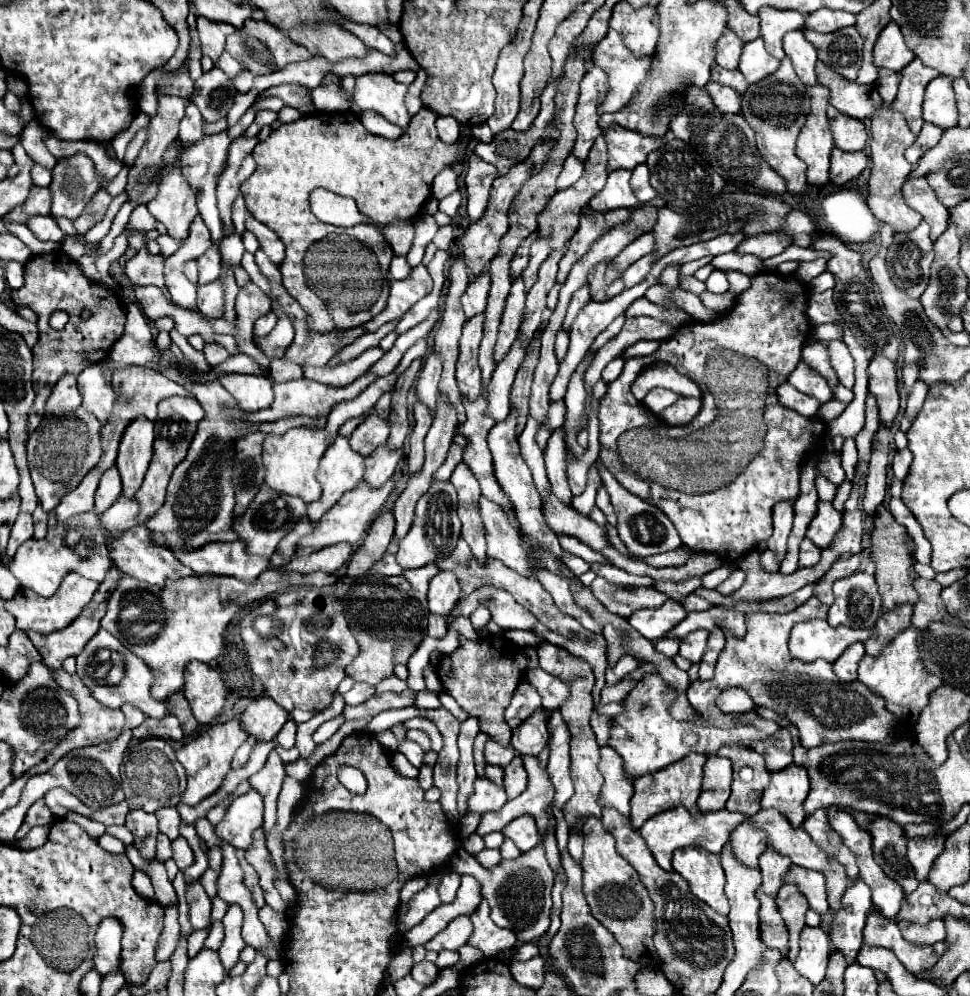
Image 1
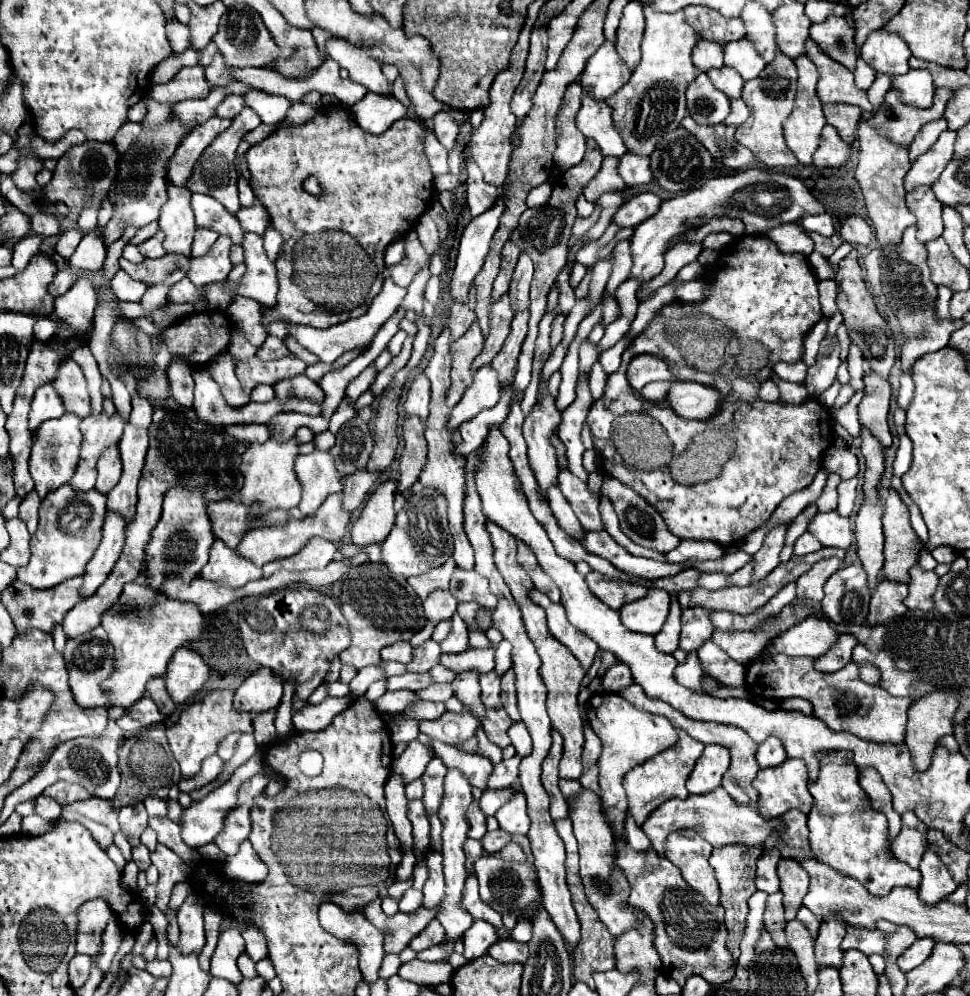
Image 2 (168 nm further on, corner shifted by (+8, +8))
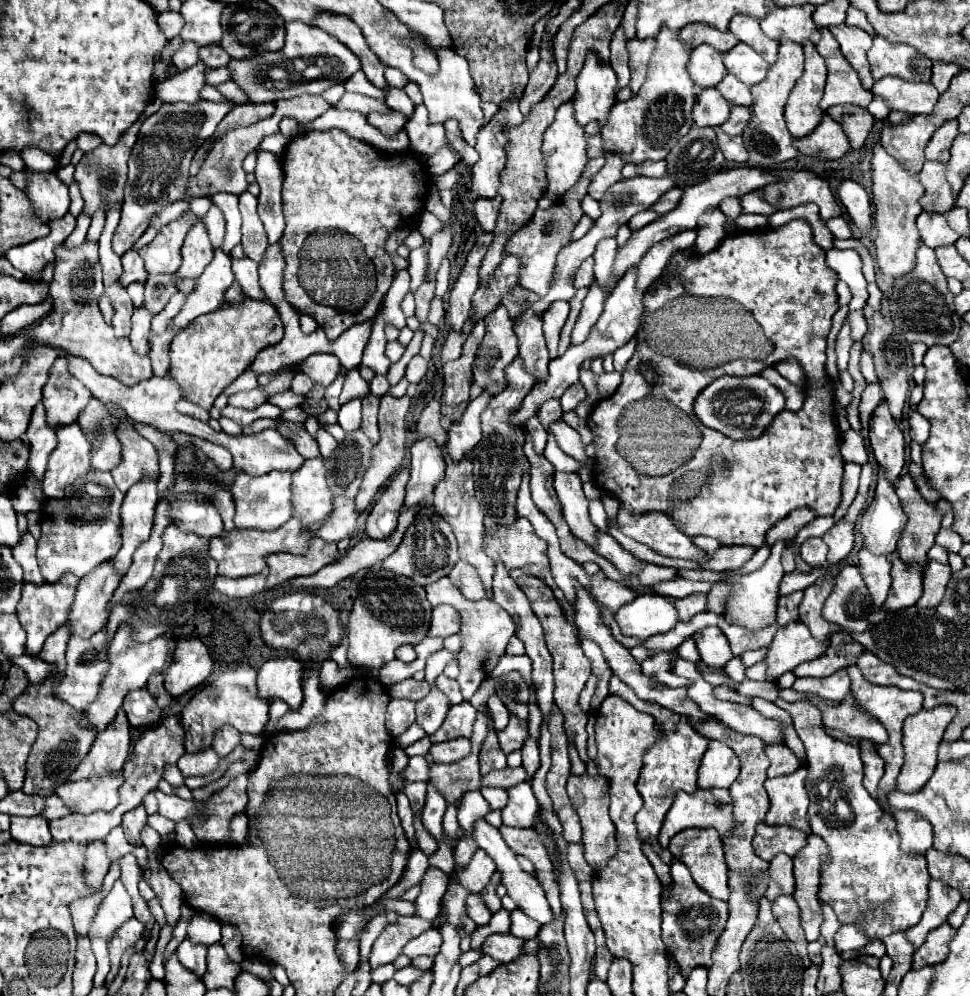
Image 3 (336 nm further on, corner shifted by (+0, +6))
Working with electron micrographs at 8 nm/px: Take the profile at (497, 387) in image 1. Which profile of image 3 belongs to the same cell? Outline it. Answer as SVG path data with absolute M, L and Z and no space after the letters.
M483 392L479 398L469 402L463 418L459 424L453 424L449 430L449 440L447 440L447 452L453 462L459 462L465 458L481 440L481 428L479 428L479 416L487 408L491 396Z

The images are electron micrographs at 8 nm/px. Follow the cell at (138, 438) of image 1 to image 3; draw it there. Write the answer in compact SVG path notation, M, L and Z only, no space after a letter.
M143 480L141 484L129 488L129 492L125 494L121 506L123 546L111 560L119 576L123 576L131 566L131 558L137 546L151 536L157 502L157 480Z

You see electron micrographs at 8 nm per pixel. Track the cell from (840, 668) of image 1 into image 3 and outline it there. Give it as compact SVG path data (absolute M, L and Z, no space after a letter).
M835 632L829 638L829 646L825 654L811 662L799 664L795 670L795 676L817 676L817 678L831 676L839 668L847 668L855 664L861 652L863 652L863 646L855 642L847 632Z

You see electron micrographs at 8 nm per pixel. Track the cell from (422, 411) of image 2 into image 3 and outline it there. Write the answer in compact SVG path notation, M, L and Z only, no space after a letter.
M437 400L429 402L419 418L417 424L417 438L433 438L437 442L437 446L443 446L447 442L447 430L441 424L441 412L439 412L441 404Z

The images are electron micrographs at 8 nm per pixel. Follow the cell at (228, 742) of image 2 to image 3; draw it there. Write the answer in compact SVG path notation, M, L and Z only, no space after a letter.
M223 724L221 728L215 730L215 734L213 734L213 750L219 756L227 756L237 744L239 744L239 732L233 726Z

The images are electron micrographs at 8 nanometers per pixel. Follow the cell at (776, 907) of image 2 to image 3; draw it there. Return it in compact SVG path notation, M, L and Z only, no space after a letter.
M779 896L773 902L773 916L795 944L805 944L805 934L801 928L801 910L791 896Z

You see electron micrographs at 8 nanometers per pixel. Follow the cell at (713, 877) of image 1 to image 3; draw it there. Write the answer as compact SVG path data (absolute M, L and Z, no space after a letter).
M689 828L689 830L683 830L677 836L673 836L673 840L669 844L669 850L677 860L687 864L687 868L691 870L691 876L697 882L697 886L701 886L709 896L721 898L721 900L729 898L727 864L725 864L725 854L723 854L723 842L721 842L719 834L713 828Z

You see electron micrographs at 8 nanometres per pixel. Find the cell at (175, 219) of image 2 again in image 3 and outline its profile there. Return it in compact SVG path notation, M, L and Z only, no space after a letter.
M201 222L189 230L181 254L183 254L183 266L177 272L177 276L181 278L199 278L205 266L213 260L213 246Z

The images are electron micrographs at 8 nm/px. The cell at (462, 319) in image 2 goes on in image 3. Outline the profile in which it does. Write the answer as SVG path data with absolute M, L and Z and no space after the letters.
M463 328L461 332L451 332L441 348L441 362L447 360L457 360L461 356L461 346L465 342L465 338L469 336L469 328Z

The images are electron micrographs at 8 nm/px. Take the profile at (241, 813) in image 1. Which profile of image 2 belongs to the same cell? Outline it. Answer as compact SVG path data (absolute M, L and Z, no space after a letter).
M253 756L253 758L249 758L243 766L239 766L239 768L235 770L235 774L233 774L223 786L219 786L215 792L211 792L211 794L205 796L203 800L193 802L193 804L183 812L183 842L189 844L189 846L193 846L193 848L199 848L199 846L203 846L203 844L207 844L207 842L213 842L213 838L225 828L225 820L227 820L229 812L231 812L231 810L235 808L235 804L237 804L239 786L241 786L243 782L251 780L261 768L263 768L261 758Z

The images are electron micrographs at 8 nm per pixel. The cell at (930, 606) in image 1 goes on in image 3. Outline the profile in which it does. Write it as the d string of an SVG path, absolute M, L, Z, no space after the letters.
M929 560L923 576L923 596L919 598L919 608L935 608L947 588L947 582L951 578L951 566L941 564L937 560Z

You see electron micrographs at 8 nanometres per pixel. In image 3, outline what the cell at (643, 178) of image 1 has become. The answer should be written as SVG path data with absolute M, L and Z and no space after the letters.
M659 160L659 162L641 162L641 164L625 164L623 166L623 178L633 178L633 176L655 176L661 178L667 174L667 162Z

